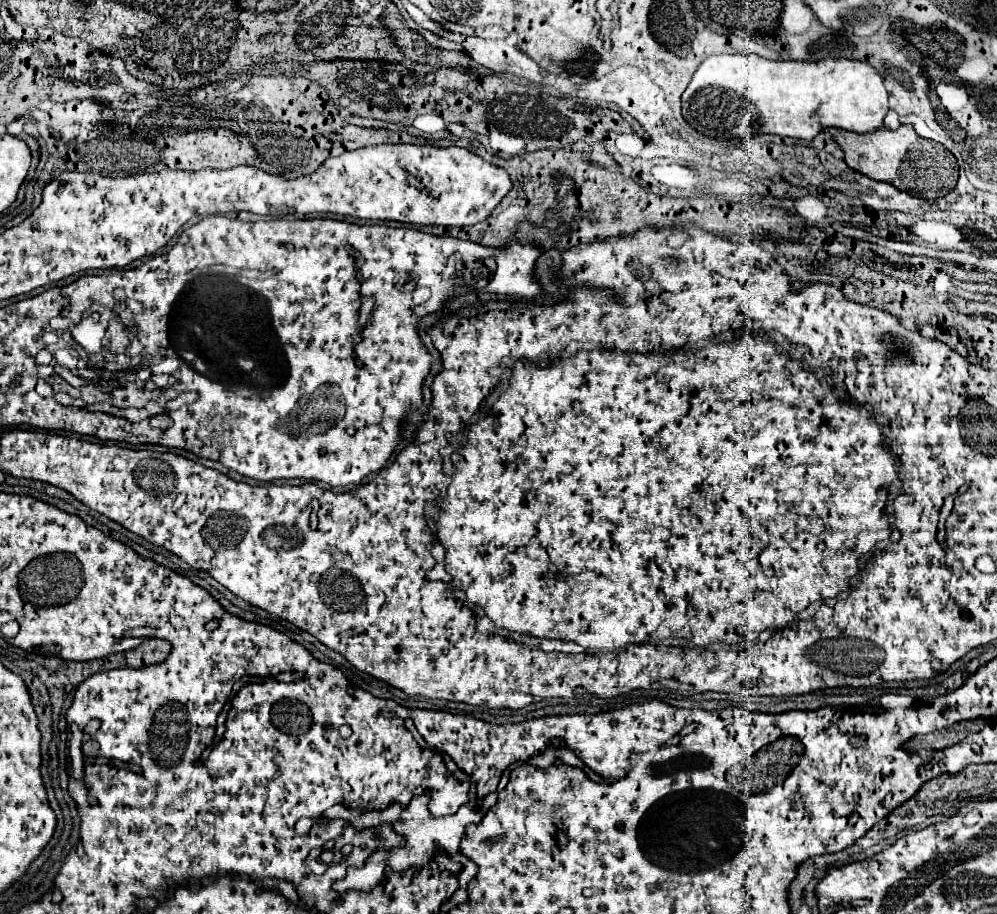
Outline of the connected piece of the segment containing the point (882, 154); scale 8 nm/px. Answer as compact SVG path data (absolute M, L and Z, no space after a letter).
M910 124L900 126L898 130L880 128L872 134L852 134L844 130L828 130L828 132L842 148L844 162L852 170L872 180L888 182L902 192L908 192L918 198L928 198L928 200L942 198L956 186L954 180L950 180L950 162L954 154L948 152L938 142L920 138Z

